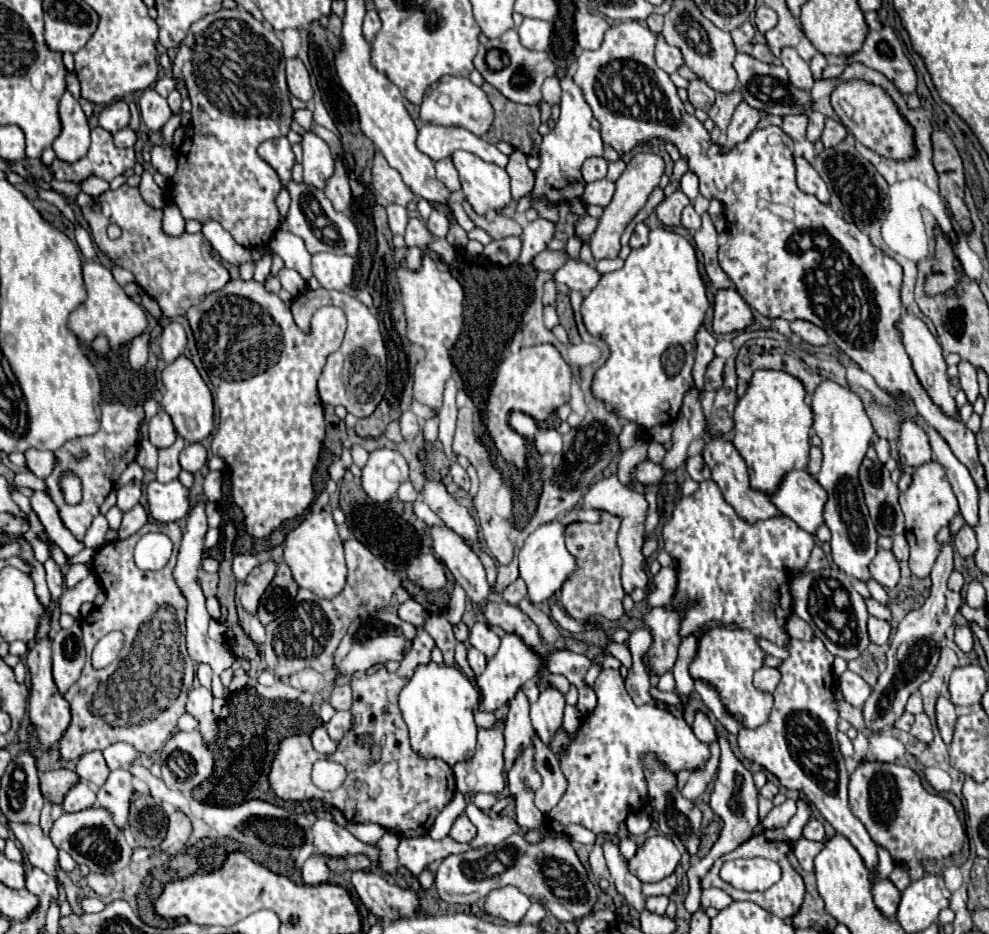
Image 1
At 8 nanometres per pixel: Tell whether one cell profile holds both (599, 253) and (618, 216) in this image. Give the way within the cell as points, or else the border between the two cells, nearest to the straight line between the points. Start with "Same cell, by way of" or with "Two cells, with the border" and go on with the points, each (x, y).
Same cell, by way of (605, 239)

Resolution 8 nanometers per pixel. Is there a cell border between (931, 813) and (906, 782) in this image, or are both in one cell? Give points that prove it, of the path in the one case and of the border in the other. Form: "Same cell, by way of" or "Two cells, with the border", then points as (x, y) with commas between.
Same cell, by way of (911, 804)

